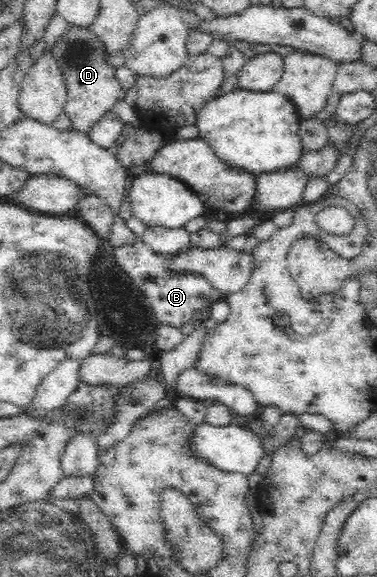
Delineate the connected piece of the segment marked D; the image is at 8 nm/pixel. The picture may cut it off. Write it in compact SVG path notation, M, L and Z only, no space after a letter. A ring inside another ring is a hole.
M69 26L67 32L51 45L49 50L52 52L52 55L55 55L59 59L60 70L64 72L65 83L68 89L64 112L69 116L71 130L79 132L79 134L89 135L92 127L108 111L111 111L111 108L113 108L119 99L119 93L122 91L122 88L115 77L116 68L106 62L101 42L95 38L90 29Z

